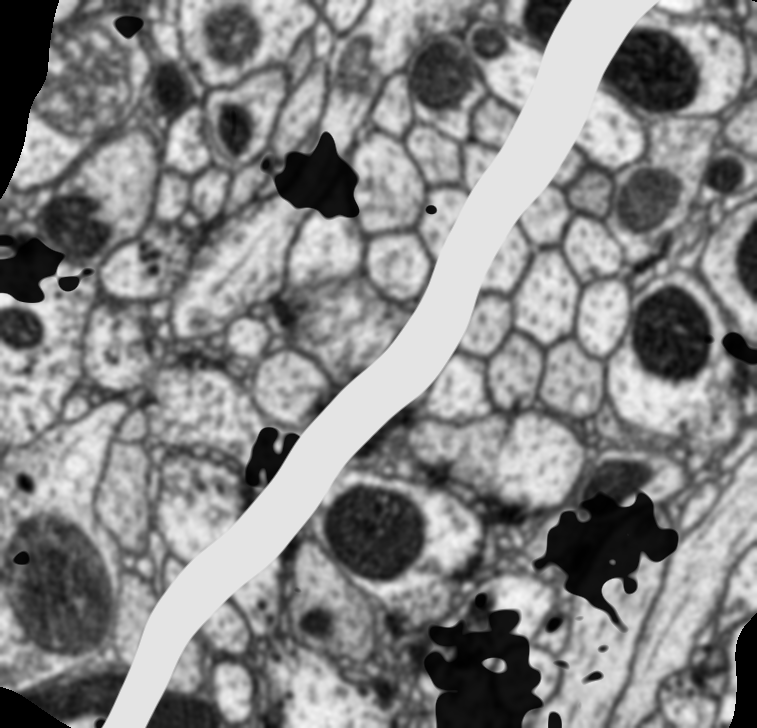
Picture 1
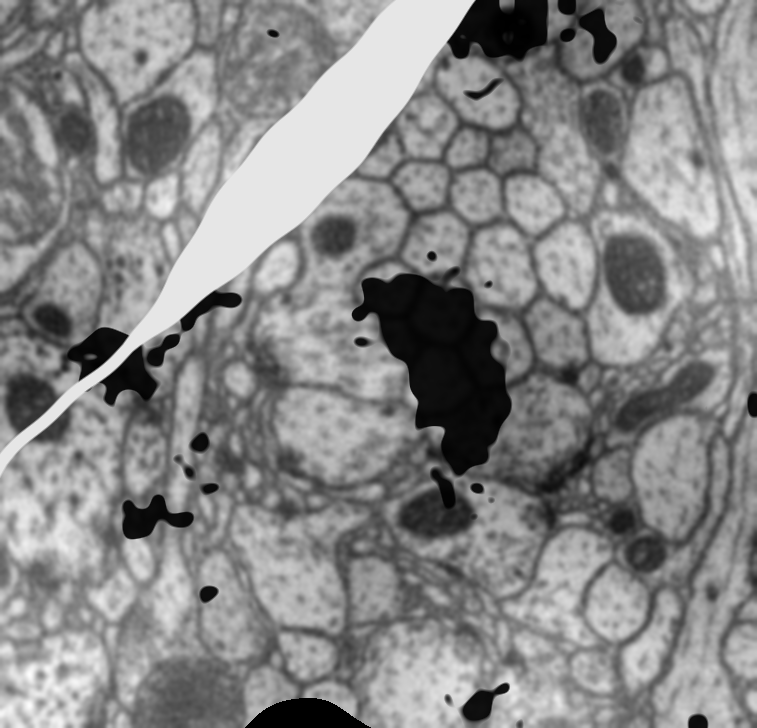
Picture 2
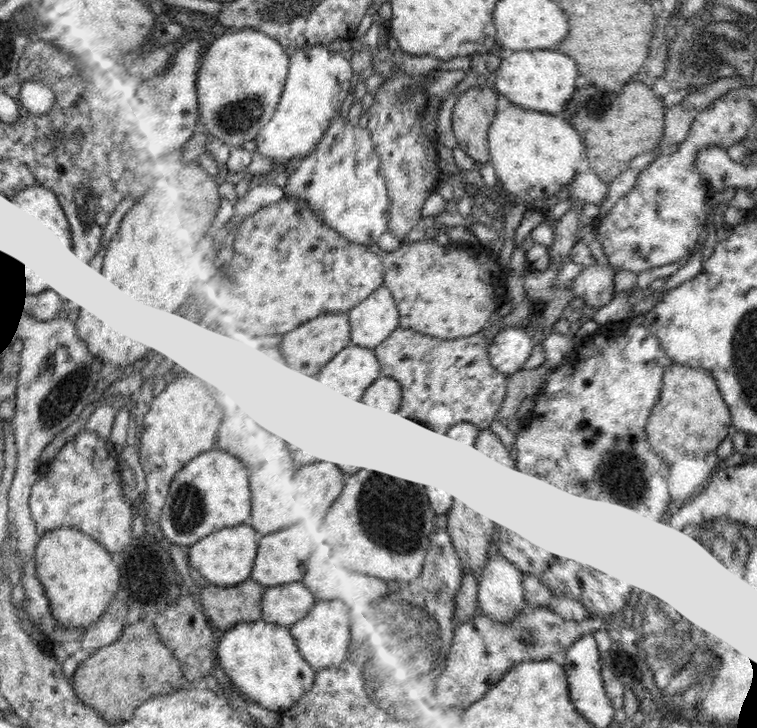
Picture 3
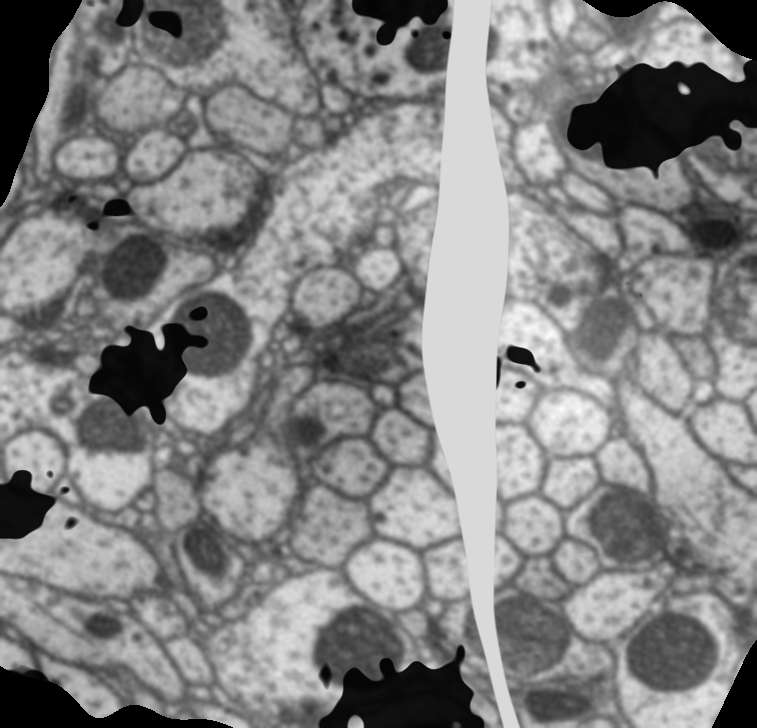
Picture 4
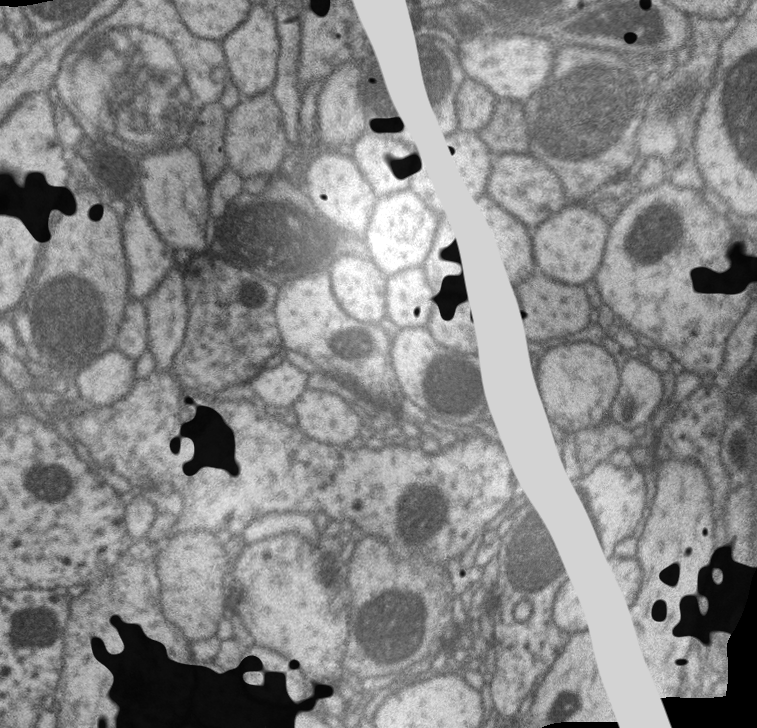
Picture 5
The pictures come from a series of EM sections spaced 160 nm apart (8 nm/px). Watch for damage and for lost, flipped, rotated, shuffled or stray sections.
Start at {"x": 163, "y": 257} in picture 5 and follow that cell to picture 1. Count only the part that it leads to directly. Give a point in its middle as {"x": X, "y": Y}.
{"x": 185, "y": 152}

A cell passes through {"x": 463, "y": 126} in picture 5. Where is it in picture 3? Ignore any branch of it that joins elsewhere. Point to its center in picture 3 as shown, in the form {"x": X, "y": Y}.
{"x": 284, "y": 603}

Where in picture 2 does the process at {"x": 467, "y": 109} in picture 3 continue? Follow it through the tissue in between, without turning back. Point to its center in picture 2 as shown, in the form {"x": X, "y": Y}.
{"x": 377, "y": 597}

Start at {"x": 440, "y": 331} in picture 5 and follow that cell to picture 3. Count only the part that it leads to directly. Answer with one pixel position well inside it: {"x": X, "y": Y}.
{"x": 308, "y": 348}

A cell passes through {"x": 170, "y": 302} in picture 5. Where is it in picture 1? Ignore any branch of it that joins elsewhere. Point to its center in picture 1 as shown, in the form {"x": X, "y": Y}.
{"x": 209, "y": 191}

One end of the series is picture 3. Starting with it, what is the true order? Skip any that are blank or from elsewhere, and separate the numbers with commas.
3, 2, 1, 4, 5

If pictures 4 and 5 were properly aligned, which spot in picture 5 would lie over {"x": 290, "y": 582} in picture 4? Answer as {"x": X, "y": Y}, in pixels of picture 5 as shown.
{"x": 612, "y": 316}

